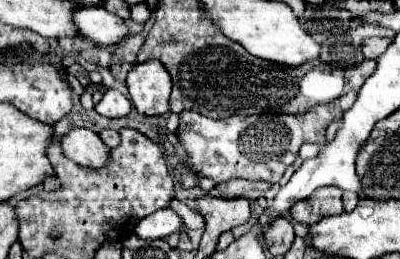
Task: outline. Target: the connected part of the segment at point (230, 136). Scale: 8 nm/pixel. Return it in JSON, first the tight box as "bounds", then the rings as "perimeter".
{"bounds":[177,91,357,184],"perimeter":[[[350,91],[341,98],[315,106],[305,114],[261,114],[261,116],[239,116],[233,114],[227,120],[205,118],[195,112],[179,114],[177,140],[187,152],[185,166],[203,178],[211,178],[217,184],[223,184],[231,178],[243,180],[267,180],[277,184],[299,154],[301,144],[305,142],[326,142],[326,130],[331,122],[342,118],[343,112],[349,110],[357,99],[357,92]]]}

